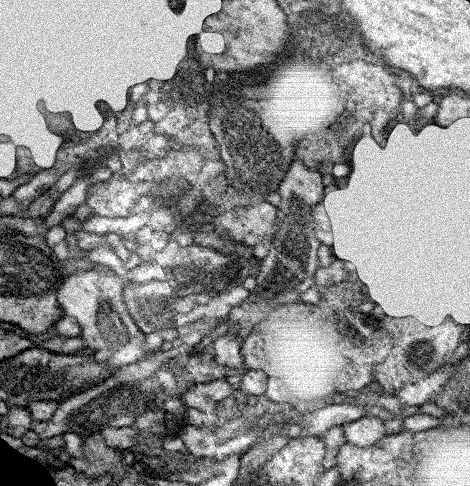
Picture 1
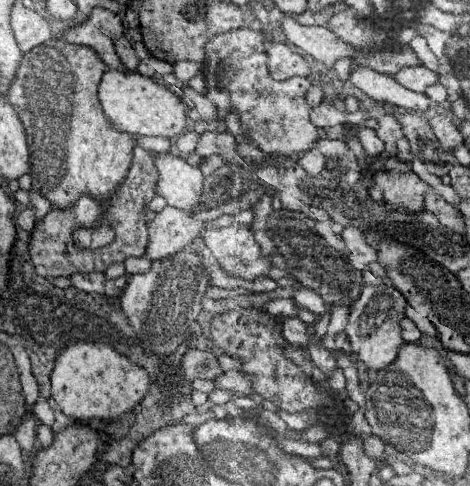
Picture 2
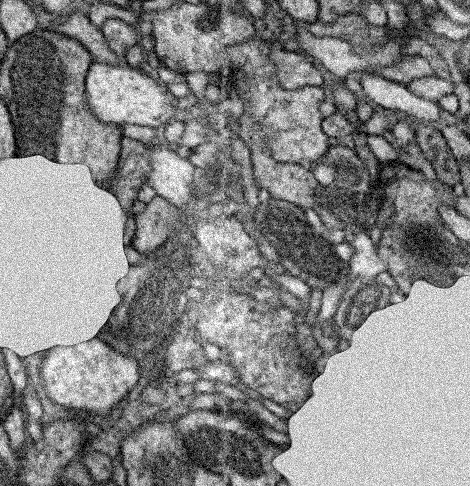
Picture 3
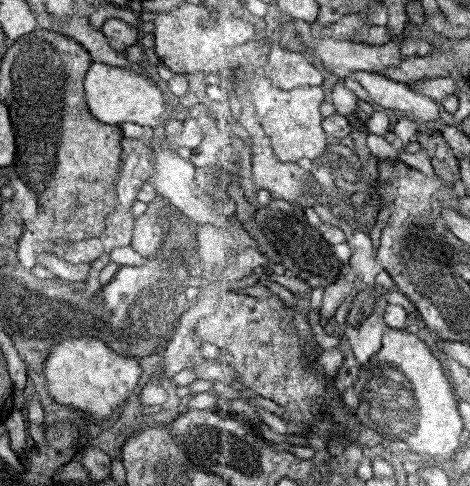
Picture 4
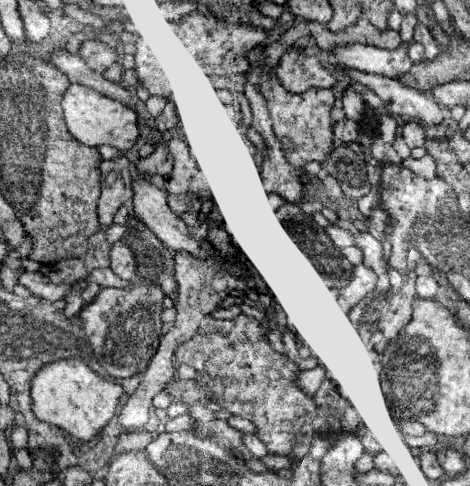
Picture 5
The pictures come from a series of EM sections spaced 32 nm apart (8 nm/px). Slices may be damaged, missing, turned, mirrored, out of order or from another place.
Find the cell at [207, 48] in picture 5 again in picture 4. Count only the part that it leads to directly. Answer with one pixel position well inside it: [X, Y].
[191, 39]

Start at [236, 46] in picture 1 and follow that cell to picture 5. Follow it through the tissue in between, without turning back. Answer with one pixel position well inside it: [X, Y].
[67, 394]

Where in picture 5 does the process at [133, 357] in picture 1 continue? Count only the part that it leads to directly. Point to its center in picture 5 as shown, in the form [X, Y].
[373, 249]

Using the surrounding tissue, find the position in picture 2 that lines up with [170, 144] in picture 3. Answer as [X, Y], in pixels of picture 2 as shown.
[182, 154]

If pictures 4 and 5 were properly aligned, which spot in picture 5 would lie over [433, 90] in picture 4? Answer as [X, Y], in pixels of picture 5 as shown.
[441, 95]

